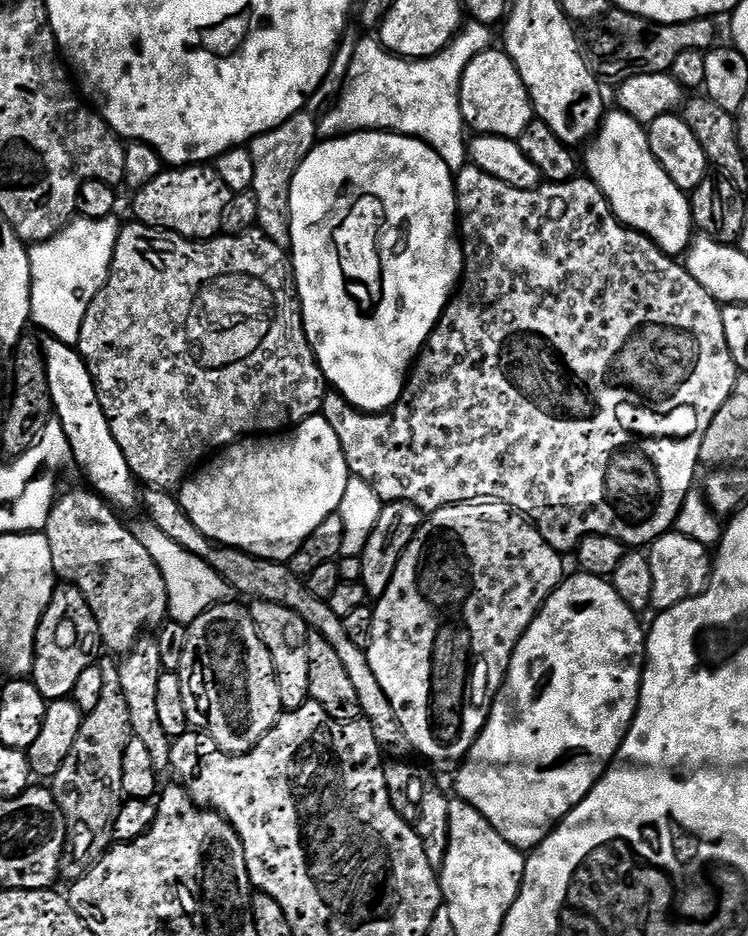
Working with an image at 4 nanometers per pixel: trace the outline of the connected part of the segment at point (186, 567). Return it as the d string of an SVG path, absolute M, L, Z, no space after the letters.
M147 522L141 524L141 528L135 529L136 537L138 542L142 542L142 546L146 546L146 550L150 550L150 558L154 558L158 570L162 570L162 578L166 582L168 591L168 616L175 623L192 625L195 619L208 608L229 599L228 583L213 568L206 566L202 558L182 550L178 542L170 542L170 538L166 538L166 534L158 530L158 526Z

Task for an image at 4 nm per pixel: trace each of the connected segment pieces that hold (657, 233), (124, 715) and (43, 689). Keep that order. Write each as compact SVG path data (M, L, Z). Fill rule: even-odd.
M619 110L609 111L600 124L600 130L587 145L588 153L582 156L582 164L588 167L587 179L594 181L608 199L612 213L622 221L625 228L632 228L643 236L648 236L656 243L666 256L680 258L687 253L694 239L692 222L692 201L689 193L684 192L674 182L670 182L670 174L662 170L658 158L650 150L650 142L645 125Z
M112 659L113 661L102 660L98 664L102 670L102 695L100 695L98 706L94 706L94 710L90 710L85 715L82 730L78 730L78 738L74 741L74 747L70 749L66 762L62 762L62 770L58 770L58 774L53 776L50 781L50 787L60 807L60 813L68 825L70 847L65 851L60 866L60 875L65 881L68 879L68 882L81 880L112 847L114 818L118 814L120 805L126 799L122 790L122 758L126 754L126 746L134 738L130 726L130 706L126 706L126 694L122 694L119 663L115 659Z
M61 583L54 590L50 606L46 606L36 631L30 679L38 694L49 702L69 699L74 686L78 686L82 670L93 667L97 659L96 647L99 649L101 644L98 622L86 598L82 598L74 585Z

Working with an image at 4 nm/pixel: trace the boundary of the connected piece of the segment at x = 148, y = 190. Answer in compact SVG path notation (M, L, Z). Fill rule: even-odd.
M169 167L161 170L154 182L135 193L136 201L132 208L136 211L135 219L139 223L199 242L221 235L222 214L226 214L226 206L230 206L233 195L226 182L218 178L215 167Z

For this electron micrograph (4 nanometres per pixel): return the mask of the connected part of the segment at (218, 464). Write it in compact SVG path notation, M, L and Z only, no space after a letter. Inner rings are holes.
M317 414L306 418L295 428L285 431L283 434L264 434L259 438L241 438L236 443L229 444L227 448L215 453L203 466L197 467L184 483L179 485L178 499L182 510L186 510L190 522L194 522L194 526L198 526L198 530L202 530L202 534L206 534L206 538L210 538L215 544L226 548L237 548L263 560L288 562L291 561L292 555L300 549L302 542L306 542L306 538L310 538L310 534L314 534L314 530L318 530L318 526L322 526L322 522L326 522L326 518L339 513L349 479L346 454L342 454L342 442L338 442L338 434L334 434L334 426L330 426L330 422L326 422L323 414Z

